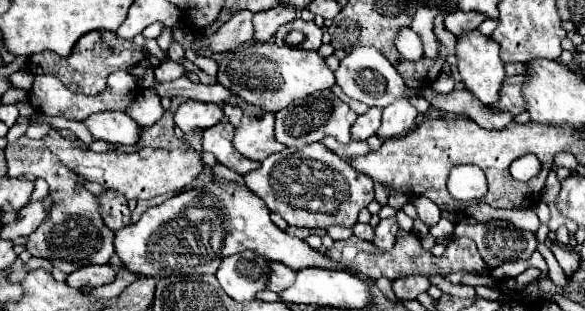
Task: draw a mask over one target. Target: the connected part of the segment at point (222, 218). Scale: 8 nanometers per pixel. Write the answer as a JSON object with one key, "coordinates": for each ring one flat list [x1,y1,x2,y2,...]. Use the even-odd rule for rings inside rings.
{"coordinates":[[232,181,214,183,212,189,184,191,166,199,162,205,148,209,138,223,116,231,114,247,126,269,154,279,164,275,216,273,224,257,246,249,254,249,270,257,270,261,280,261,292,269,346,269,344,263,330,261,310,249,302,239,280,231,270,221,270,209,266,203,246,185]]}

